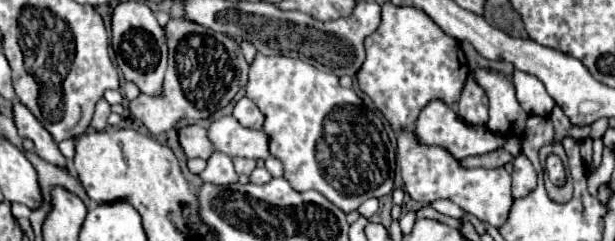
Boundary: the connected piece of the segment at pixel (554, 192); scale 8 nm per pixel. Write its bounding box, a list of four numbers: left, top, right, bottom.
[545,177,573,203]

